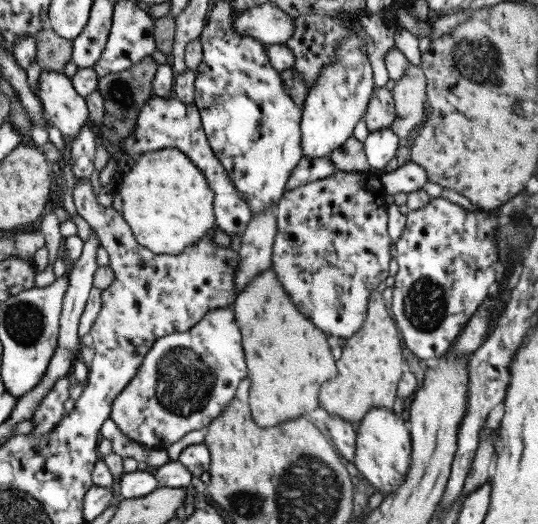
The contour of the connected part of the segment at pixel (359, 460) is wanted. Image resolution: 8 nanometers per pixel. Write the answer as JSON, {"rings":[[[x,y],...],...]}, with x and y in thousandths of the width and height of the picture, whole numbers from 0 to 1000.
{"rings":[[[688,781],[660,813],[662,861],[656,885],[662,895],[712,945],[743,931],[764,885],[764,830],[745,794],[717,781]]]}

